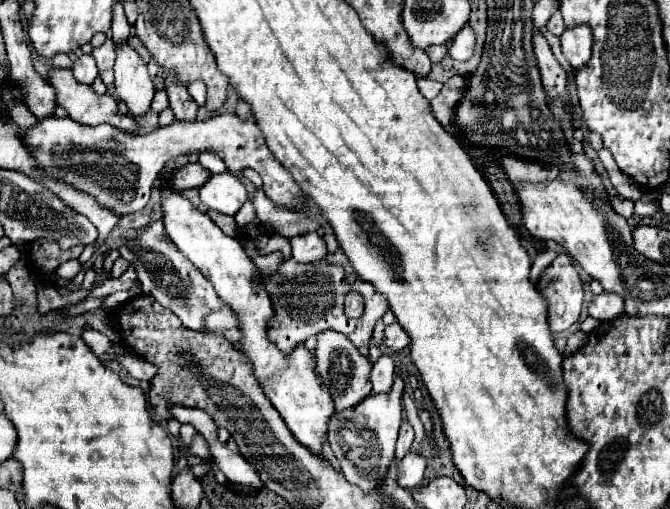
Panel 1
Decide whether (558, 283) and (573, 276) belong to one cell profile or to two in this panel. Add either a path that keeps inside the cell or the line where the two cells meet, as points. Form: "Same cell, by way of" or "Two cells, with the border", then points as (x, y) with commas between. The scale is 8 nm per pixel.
Same cell, by way of (559, 285)

